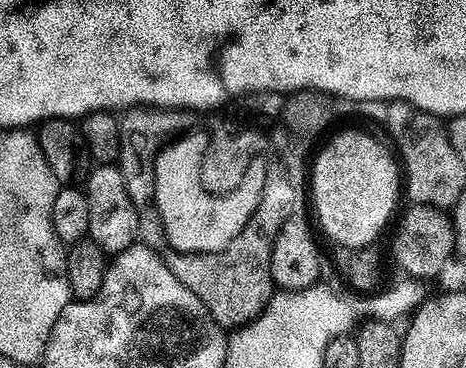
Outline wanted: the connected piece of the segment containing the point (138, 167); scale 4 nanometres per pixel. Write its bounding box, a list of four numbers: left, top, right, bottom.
[119,107,189,256]

